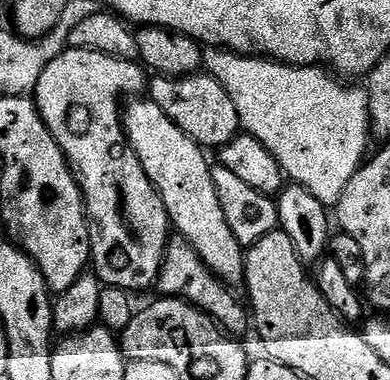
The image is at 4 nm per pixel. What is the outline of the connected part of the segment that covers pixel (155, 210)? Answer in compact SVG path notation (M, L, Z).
M68 47L45 67L45 73L41 73L37 89L33 92L37 109L49 133L53 133L57 145L63 150L83 194L91 226L90 266L94 274L99 276L100 283L128 293L143 291L146 287L154 288L158 284L159 270L167 252L167 240L173 235L171 218L167 216L165 205L149 181L137 153L131 148L123 127L121 104L128 97L138 96L138 91L142 87L144 90L148 83L148 72L138 62L119 59L93 49Z

